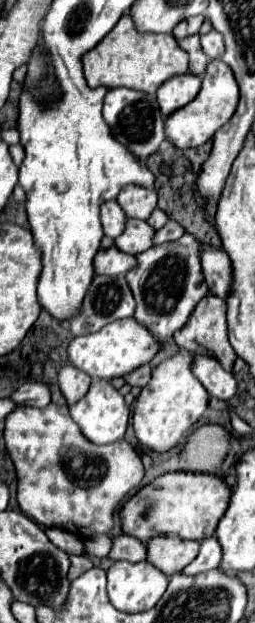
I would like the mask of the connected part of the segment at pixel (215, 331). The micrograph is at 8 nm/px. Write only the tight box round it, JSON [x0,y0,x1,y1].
[173,293,237,369]

